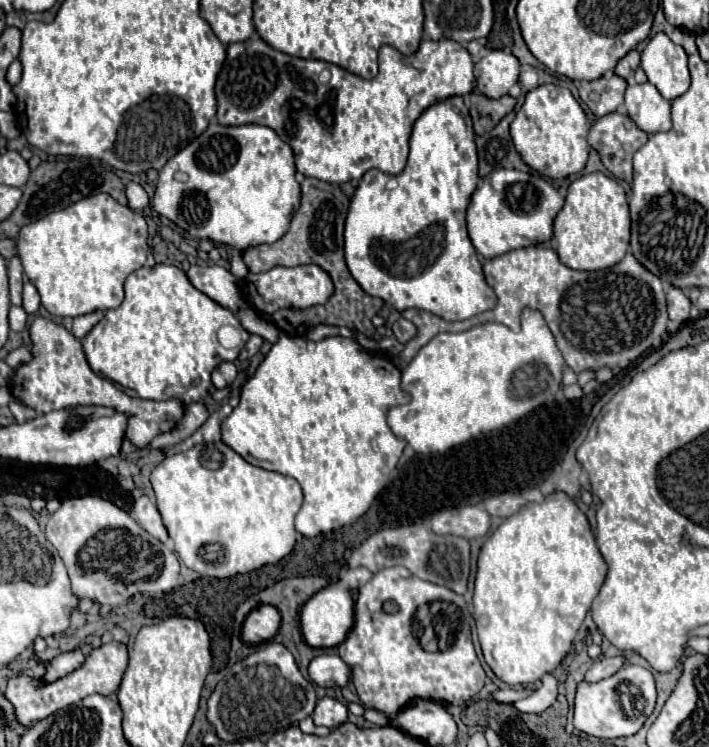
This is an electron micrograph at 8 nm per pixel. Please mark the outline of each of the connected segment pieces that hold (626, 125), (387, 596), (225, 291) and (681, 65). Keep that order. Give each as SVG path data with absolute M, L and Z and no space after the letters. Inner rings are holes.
M618 112L598 118L588 134L588 142L598 150L602 164L616 178L626 182L632 182L632 156L646 140L648 134Z
M404 566L380 570L358 590L354 626L348 632L346 640L338 646L338 652L340 658L352 668L352 682L364 708L374 708L384 712L386 716L394 716L414 698L428 698L452 706L464 706L482 690L486 672L476 658L474 644L470 640L468 612L462 608L460 602L464 602L462 596L444 586L416 578ZM386 600L396 602L400 610L396 614L386 614L382 610L382 604ZM436 600L450 602L460 608L458 612L454 610L454 618L456 624L460 622L460 628L456 628L458 632L454 636L454 642L448 644L444 650L426 652L412 634L412 620L418 606Z
M190 266L186 272L188 280L206 296L210 296L214 302L228 310L244 308L244 300L240 290L236 290L236 280L230 270L222 266Z
M658 32L648 42L642 52L640 66L644 68L650 84L654 84L666 100L674 100L690 88L688 54L664 32Z

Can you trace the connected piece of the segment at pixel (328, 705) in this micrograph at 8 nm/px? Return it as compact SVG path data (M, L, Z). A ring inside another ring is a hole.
M322 698L316 702L316 710L312 718L314 718L314 724L334 730L344 722L348 722L348 708L336 698Z

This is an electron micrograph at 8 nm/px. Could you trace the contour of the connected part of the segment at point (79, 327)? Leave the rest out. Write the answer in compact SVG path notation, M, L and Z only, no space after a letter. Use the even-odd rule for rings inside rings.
M92 312L92 314L84 314L84 316L78 316L74 320L74 326L72 326L72 334L82 340L84 334L88 334L88 330L92 330L92 326L96 326L96 322L100 322L104 314L102 312Z

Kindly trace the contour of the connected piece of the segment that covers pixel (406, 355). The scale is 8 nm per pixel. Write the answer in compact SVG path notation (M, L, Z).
M530 246L484 262L484 276L498 296L494 310L476 314L462 322L446 322L418 308L402 312L402 318L408 318L416 324L418 334L392 360L396 368L404 370L414 354L440 332L462 332L484 322L500 322L510 330L520 330L520 314L524 308L540 310L550 332L554 334L566 366L576 374L584 370L596 372L604 366L610 370L628 368L642 354L658 350L664 344L668 324L664 284L660 278L640 266L630 252L618 262L618 266L610 270L578 272L564 266L552 248Z

